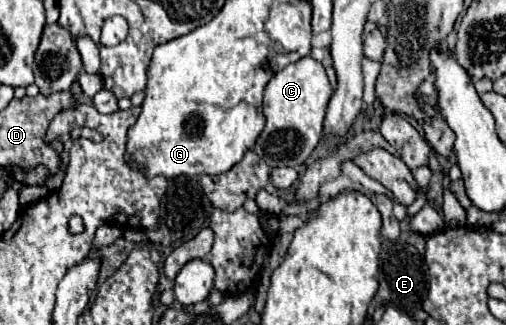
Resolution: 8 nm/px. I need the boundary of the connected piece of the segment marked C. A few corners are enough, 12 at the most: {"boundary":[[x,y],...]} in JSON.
{"boundary":[[313,57],[265,87],[253,151],[303,165],[323,135],[333,87]]}

